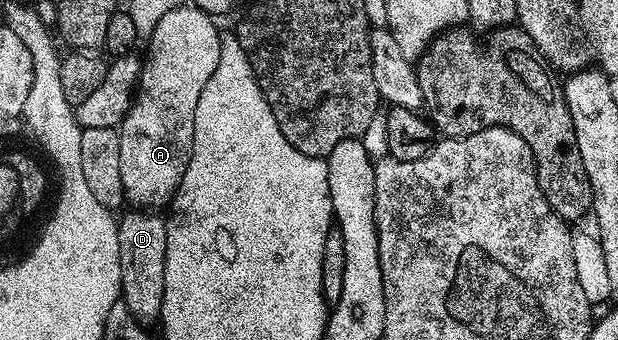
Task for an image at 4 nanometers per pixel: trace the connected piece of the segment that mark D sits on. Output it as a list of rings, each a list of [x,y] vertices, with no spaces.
[[[133,208],[129,211],[131,212],[118,219],[117,226],[121,267],[120,299],[136,320],[156,321],[163,306],[163,266],[167,254],[166,219],[151,210]]]

